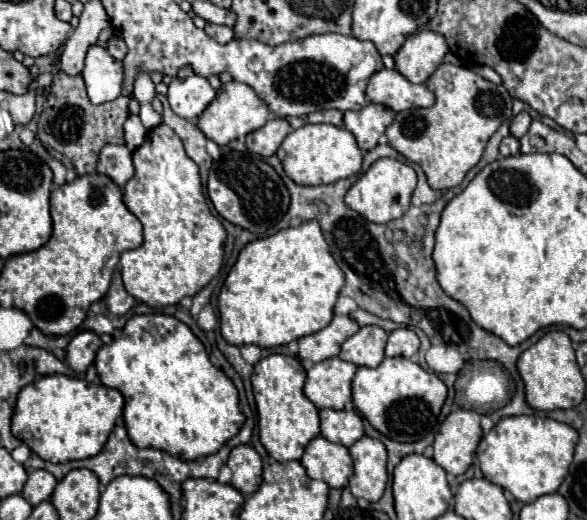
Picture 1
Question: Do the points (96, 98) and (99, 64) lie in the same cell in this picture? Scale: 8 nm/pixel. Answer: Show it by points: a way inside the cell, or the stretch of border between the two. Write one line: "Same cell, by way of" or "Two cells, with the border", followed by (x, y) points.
Same cell, by way of (97, 81)

